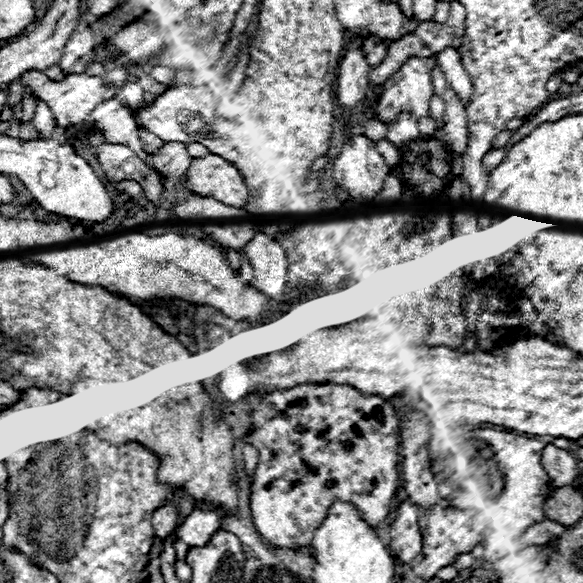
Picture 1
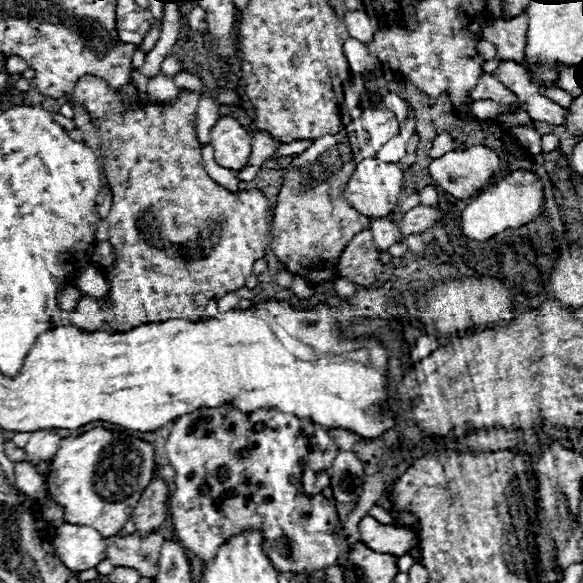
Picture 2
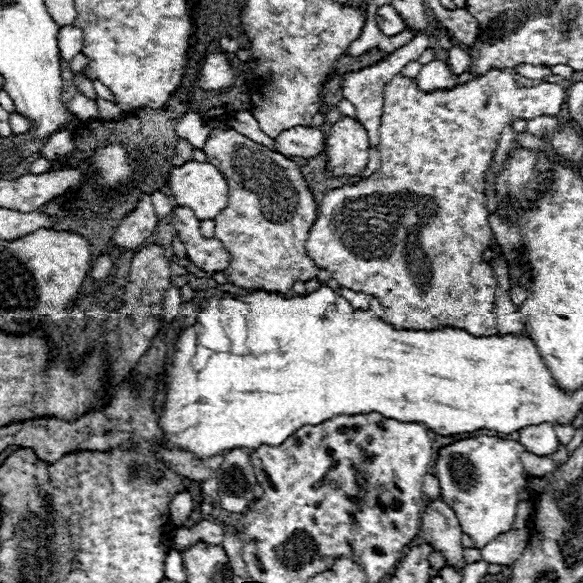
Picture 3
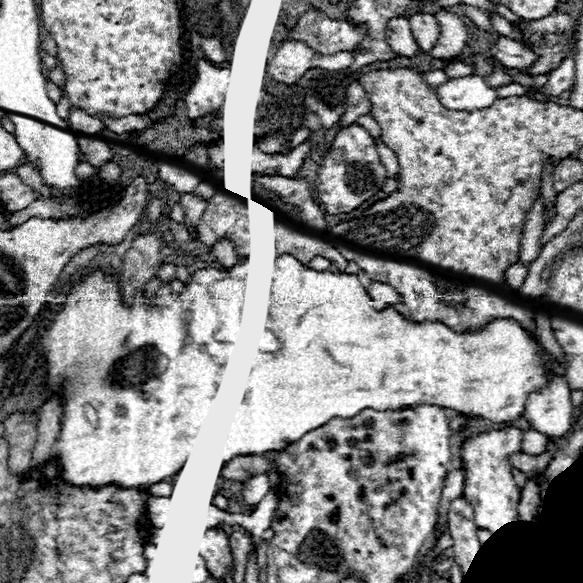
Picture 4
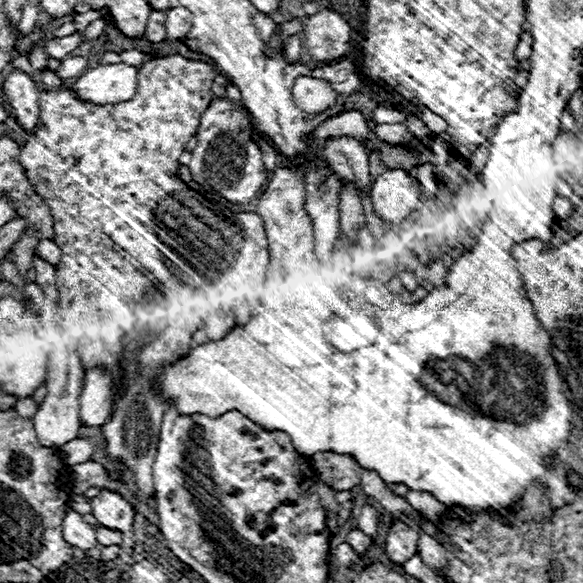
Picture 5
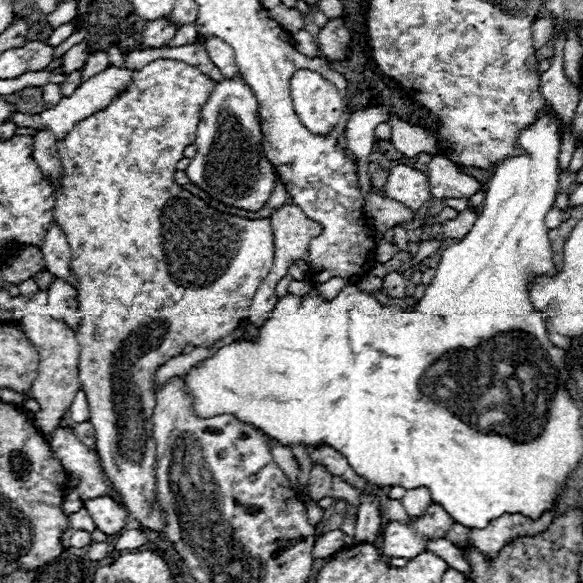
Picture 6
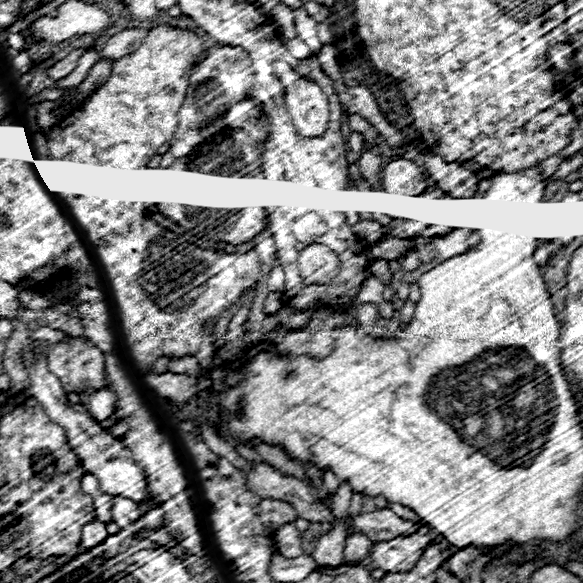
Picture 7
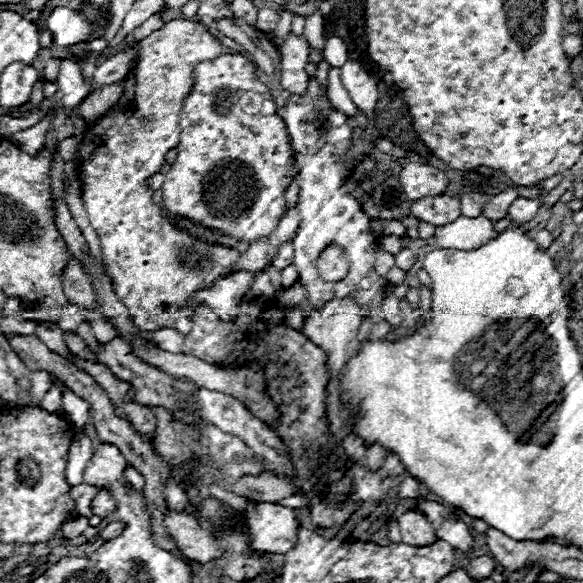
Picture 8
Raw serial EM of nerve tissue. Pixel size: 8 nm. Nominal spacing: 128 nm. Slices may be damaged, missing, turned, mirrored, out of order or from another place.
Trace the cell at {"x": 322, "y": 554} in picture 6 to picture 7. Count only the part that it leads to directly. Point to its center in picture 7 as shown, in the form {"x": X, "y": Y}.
{"x": 288, "y": 571}

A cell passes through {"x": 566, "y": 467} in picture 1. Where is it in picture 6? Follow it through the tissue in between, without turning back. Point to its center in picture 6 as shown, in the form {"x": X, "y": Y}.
{"x": 58, "y": 347}

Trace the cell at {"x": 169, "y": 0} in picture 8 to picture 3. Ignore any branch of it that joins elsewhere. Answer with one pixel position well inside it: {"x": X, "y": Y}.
{"x": 390, "y": 24}

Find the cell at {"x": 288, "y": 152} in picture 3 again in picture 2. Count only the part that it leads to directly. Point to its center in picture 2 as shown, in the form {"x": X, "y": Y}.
{"x": 264, "y": 147}

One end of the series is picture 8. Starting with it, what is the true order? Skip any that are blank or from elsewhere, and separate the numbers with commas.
8, 7, 6, 5, 4, 3, 2, 1

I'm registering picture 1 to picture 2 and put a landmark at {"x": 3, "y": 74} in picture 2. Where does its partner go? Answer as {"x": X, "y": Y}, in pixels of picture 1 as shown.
{"x": 582, "y": 88}

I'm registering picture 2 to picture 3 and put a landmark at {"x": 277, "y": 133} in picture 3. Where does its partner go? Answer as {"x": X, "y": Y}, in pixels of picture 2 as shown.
{"x": 305, "y": 133}

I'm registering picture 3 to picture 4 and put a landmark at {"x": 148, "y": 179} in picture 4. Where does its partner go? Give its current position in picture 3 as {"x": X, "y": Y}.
{"x": 154, "y": 198}

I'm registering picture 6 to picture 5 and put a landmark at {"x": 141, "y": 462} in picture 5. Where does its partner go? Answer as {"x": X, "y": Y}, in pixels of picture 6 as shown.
{"x": 134, "y": 465}

